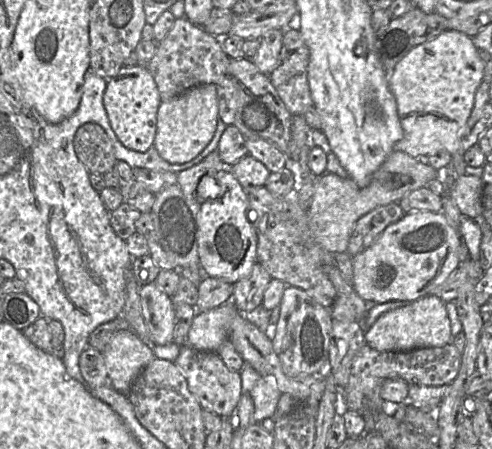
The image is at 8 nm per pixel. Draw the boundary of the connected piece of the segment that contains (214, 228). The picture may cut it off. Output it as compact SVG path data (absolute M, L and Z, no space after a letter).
M229 168L214 175L215 193L200 203L197 218L198 255L204 276L231 284L248 277L257 262L257 233L248 219L248 194Z

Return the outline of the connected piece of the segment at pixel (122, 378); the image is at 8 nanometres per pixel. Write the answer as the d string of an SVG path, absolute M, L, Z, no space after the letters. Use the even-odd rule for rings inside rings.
M131 329L116 332L103 355L109 384L127 395L140 372L155 358L153 349Z

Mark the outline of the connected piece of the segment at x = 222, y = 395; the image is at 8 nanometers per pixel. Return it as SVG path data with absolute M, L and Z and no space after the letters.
M180 345L180 353L174 363L185 376L190 392L204 410L222 418L231 418L242 394L240 371L229 369L215 352L200 351L190 345Z

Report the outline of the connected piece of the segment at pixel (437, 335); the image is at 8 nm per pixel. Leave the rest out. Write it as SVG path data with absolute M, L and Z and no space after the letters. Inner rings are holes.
M435 295L424 296L401 308L383 313L365 332L366 345L383 352L442 347L451 341L451 325L445 302Z

